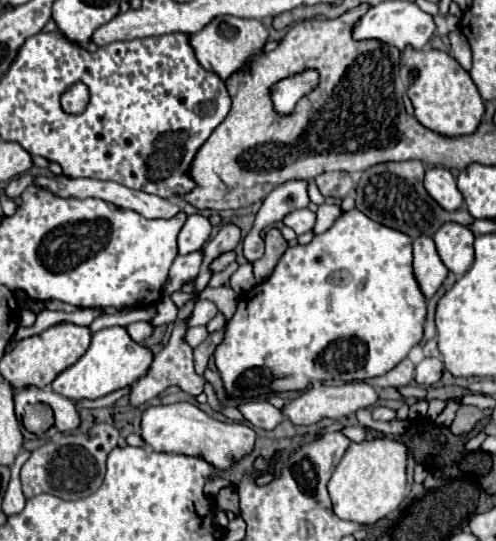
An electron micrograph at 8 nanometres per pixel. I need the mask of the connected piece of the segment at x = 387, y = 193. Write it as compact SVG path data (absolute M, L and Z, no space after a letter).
M407 160L407 162L385 162L371 166L363 172L357 184L357 210L361 210L371 220L399 230L411 238L417 236L433 236L445 222L457 224L471 224L473 218L465 210L465 206L457 212L445 212L423 188L425 166L421 160Z

